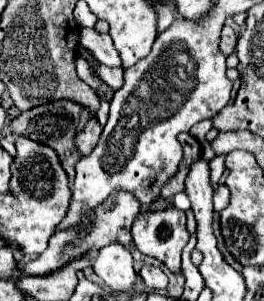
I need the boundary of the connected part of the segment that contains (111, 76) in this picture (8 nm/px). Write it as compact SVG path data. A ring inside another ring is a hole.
M99 65L99 77L101 77L101 81L105 81L113 89L119 89L123 85L123 69L121 67L113 69L107 65Z

